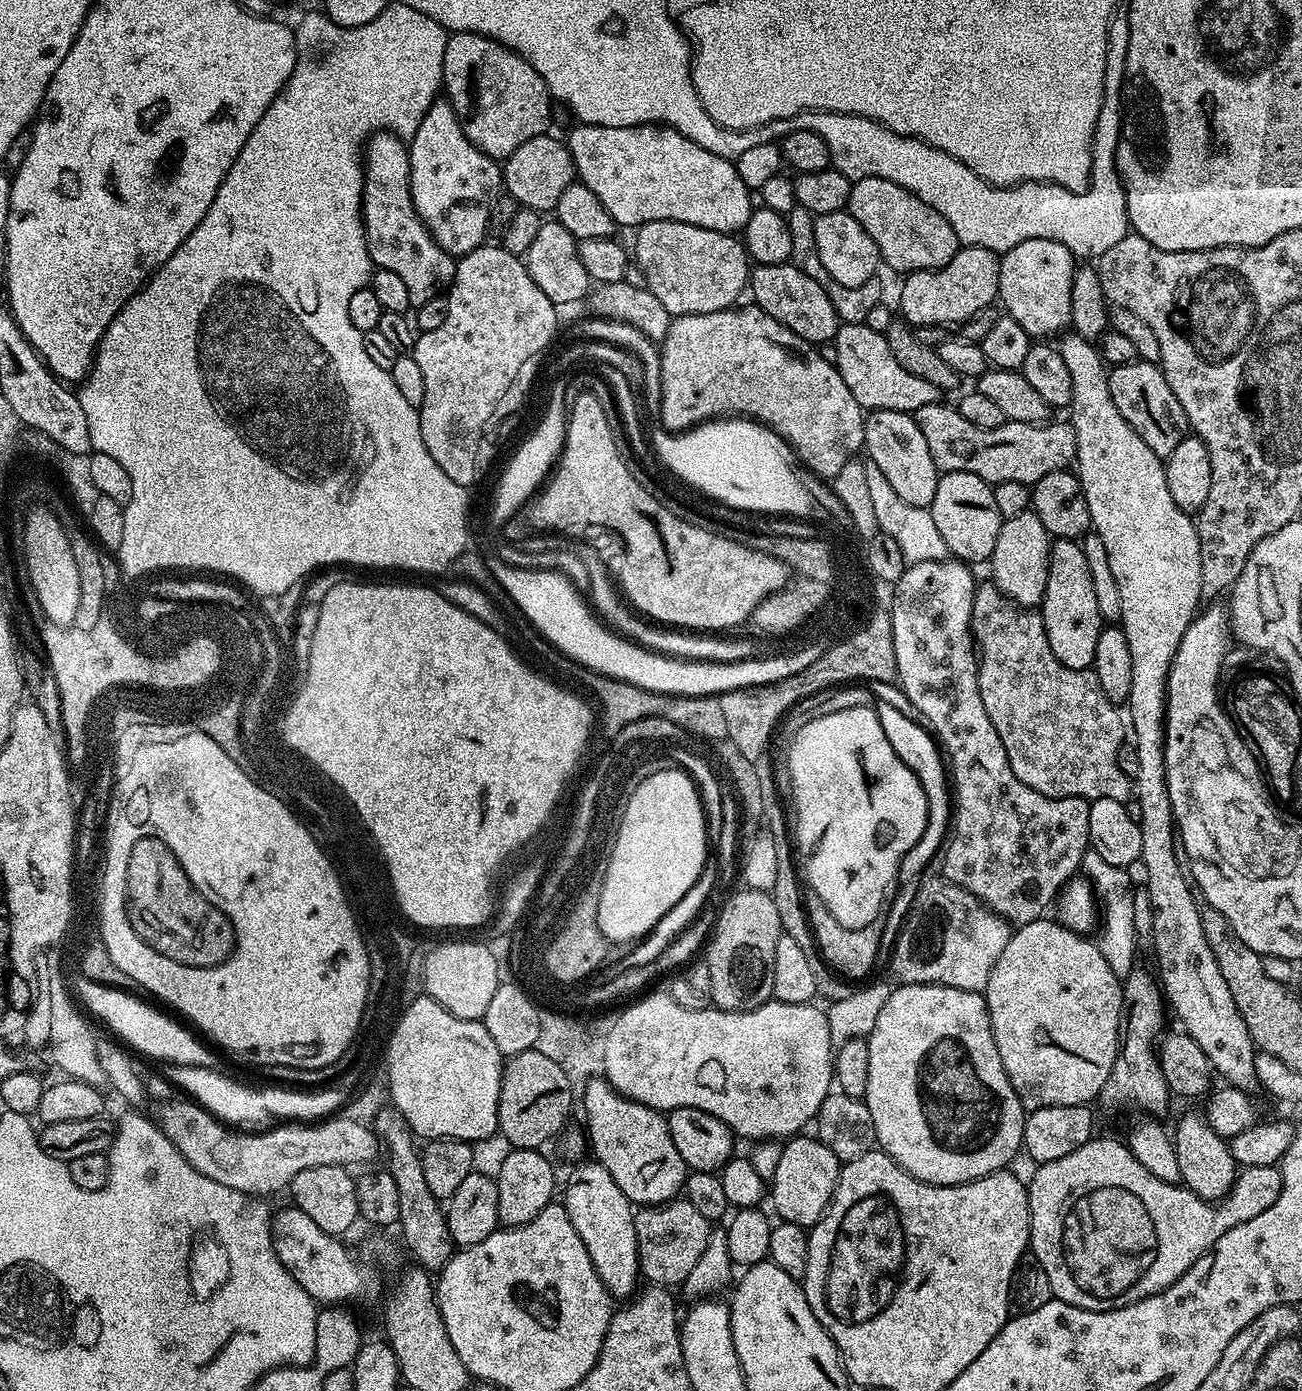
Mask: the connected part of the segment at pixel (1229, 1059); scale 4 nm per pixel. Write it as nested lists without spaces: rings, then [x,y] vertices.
[[[1071,330],[1065,331],[1061,336],[1064,337],[1058,341],[1058,347],[1066,366],[1070,369],[1070,382],[1074,382],[1070,405],[1070,423],[1076,439],[1074,471],[1082,482],[1086,506],[1090,506],[1091,531],[1098,538],[1102,538],[1106,554],[1110,557],[1110,570],[1114,574],[1114,582],[1118,582],[1118,595],[1122,598],[1118,624],[1126,634],[1126,646],[1130,646],[1130,694],[1126,701],[1126,716],[1130,721],[1130,736],[1138,754],[1134,797],[1142,805],[1142,854],[1139,863],[1144,864],[1142,888],[1148,892],[1153,910],[1150,941],[1156,951],[1155,971],[1158,973],[1158,982],[1162,987],[1167,1007],[1176,1011],[1181,1024],[1179,1027],[1202,1048],[1203,1054],[1211,1064],[1211,1071],[1219,1079],[1221,1076],[1225,1085],[1252,1090],[1252,1087],[1257,1087],[1258,1084],[1258,1049],[1252,1043],[1246,1024],[1242,1022],[1242,1016],[1238,1014],[1238,1006],[1234,1006],[1234,994],[1230,994],[1230,986],[1226,986],[1222,970],[1218,970],[1214,950],[1210,950],[1210,942],[1206,942],[1206,930],[1202,930],[1200,905],[1194,902],[1194,894],[1190,894],[1190,886],[1186,886],[1186,878],[1182,878],[1182,866],[1178,866],[1178,858],[1174,854],[1178,834],[1174,829],[1164,765],[1168,672],[1172,668],[1174,654],[1189,624],[1196,619],[1202,604],[1202,558],[1196,526],[1193,517],[1182,511],[1166,487],[1166,470],[1162,457],[1154,454],[1154,450],[1150,450],[1150,446],[1146,446],[1146,442],[1138,438],[1130,422],[1126,422],[1126,418],[1118,414],[1118,406],[1114,406],[1114,398],[1110,398],[1110,368],[1100,356],[1099,347]]]

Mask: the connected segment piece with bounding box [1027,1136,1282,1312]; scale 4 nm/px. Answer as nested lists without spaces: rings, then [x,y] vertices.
[[[1108,1136],[1102,1137],[1101,1140],[1099,1138],[1087,1140],[1085,1144],[1078,1146],[1078,1150],[1074,1150],[1074,1154],[1066,1154],[1066,1158],[1054,1158],[1054,1162],[1039,1165],[1035,1171],[1032,1180],[1027,1181],[1028,1201],[1030,1202],[1031,1255],[1036,1256],[1038,1262],[1042,1262],[1042,1270],[1046,1270],[1046,1278],[1050,1278],[1050,1290],[1055,1299],[1066,1302],[1070,1306],[1078,1306],[1082,1310],[1094,1310],[1095,1312],[1130,1306],[1142,1298],[1166,1290],[1174,1282],[1178,1282],[1178,1278],[1182,1278],[1182,1274],[1186,1274],[1186,1270],[1190,1270],[1190,1266],[1194,1266],[1194,1262],[1198,1262],[1198,1258],[1202,1258],[1202,1254],[1209,1252],[1214,1246],[1214,1242],[1218,1242],[1218,1238],[1222,1238],[1222,1234],[1226,1234],[1226,1230],[1230,1230],[1242,1222],[1250,1222],[1250,1218],[1258,1218],[1258,1214],[1262,1214],[1262,1210],[1270,1210],[1270,1206],[1274,1206],[1274,1202],[1278,1202],[1278,1194],[1282,1194],[1282,1174],[1279,1167],[1250,1166],[1239,1169],[1232,1188],[1223,1200],[1215,1202],[1203,1200],[1198,1194],[1194,1194],[1189,1188],[1183,1187],[1179,1183],[1167,1184],[1162,1182],[1162,1178],[1154,1178],[1154,1174],[1150,1174],[1150,1170],[1146,1170],[1146,1166],[1142,1166],[1138,1162],[1138,1158],[1134,1158],[1134,1154],[1128,1149],[1128,1145],[1123,1139],[1111,1140]]]

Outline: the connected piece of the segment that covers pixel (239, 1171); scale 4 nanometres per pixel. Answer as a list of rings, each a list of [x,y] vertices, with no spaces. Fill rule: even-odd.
[[[176,1099],[159,1105],[158,1125],[166,1138],[198,1174],[248,1196],[268,1198],[271,1192],[284,1192],[296,1174],[310,1167],[368,1164],[382,1152],[382,1141],[369,1125],[341,1114],[319,1122],[284,1122],[281,1128],[233,1130],[191,1099]]]

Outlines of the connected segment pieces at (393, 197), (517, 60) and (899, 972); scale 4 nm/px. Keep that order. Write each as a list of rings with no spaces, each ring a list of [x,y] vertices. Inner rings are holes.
[[[377,134],[362,152],[364,165],[364,237],[372,264],[394,270],[410,290],[410,302],[419,306],[441,295],[456,276],[456,260],[443,252],[414,210],[410,194],[409,145],[391,134]]]
[[[454,32],[446,42],[446,54],[442,54],[442,92],[449,104],[457,110],[472,108],[468,120],[463,121],[464,132],[470,138],[470,142],[478,150],[482,150],[491,160],[503,162],[508,159],[522,142],[526,142],[535,136],[543,136],[549,131],[548,123],[552,120],[552,107],[554,101],[548,94],[546,82],[530,66],[530,62],[523,60],[520,55],[492,40],[489,36],[483,36],[477,32]]]
[[[949,880],[945,884],[932,884],[932,892],[924,896],[924,912],[932,912],[932,916],[948,916],[944,952],[940,952],[936,960],[928,960],[928,964],[912,960],[912,924],[908,924],[908,932],[898,932],[895,937],[896,949],[892,952],[892,972],[897,981],[900,984],[945,984],[958,990],[983,993],[988,987],[994,962],[998,962],[1002,950],[1006,950],[1010,935],[1008,921],[994,915],[977,896]]]

